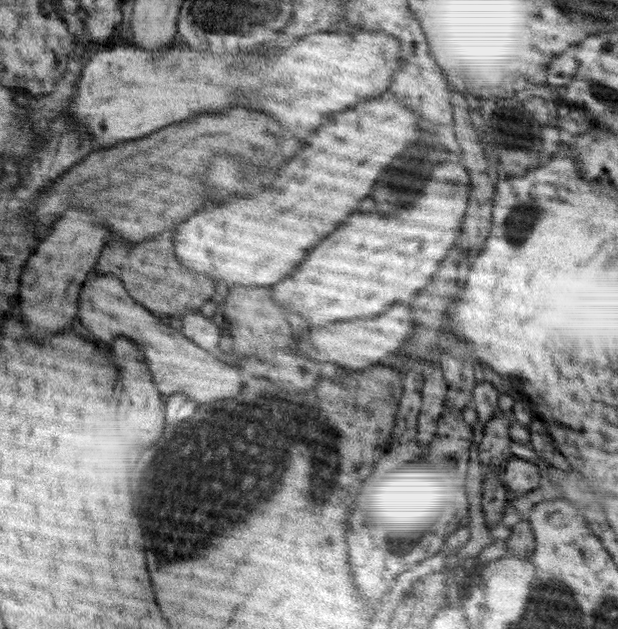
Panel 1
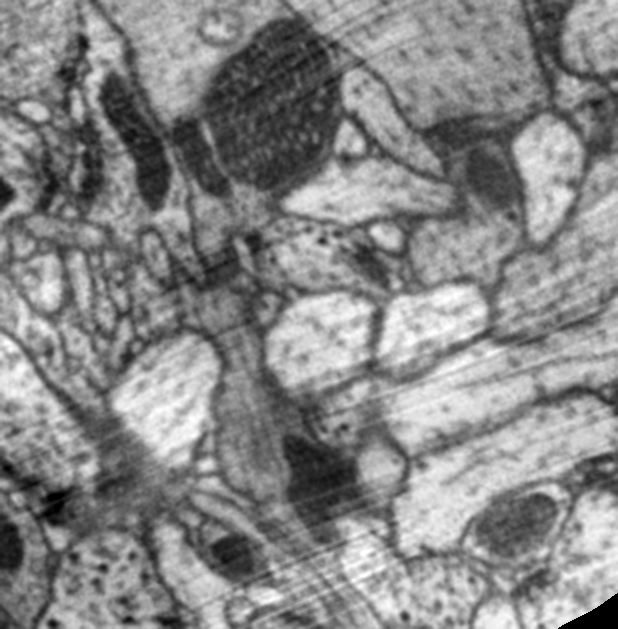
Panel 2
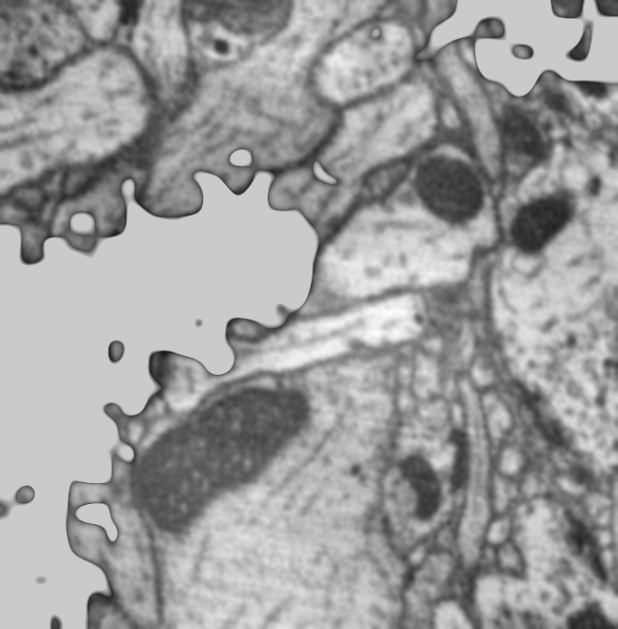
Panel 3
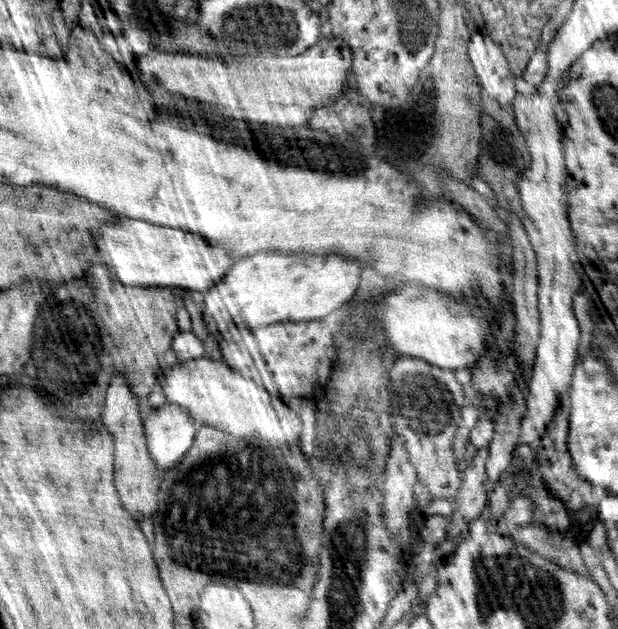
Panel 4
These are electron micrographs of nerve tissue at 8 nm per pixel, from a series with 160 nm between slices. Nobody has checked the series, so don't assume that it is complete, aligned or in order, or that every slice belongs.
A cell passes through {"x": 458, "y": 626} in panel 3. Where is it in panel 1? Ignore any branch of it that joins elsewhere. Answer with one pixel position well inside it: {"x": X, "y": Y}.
{"x": 449, "y": 628}

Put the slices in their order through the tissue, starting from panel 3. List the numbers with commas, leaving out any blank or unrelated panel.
3, 1, 2, 4

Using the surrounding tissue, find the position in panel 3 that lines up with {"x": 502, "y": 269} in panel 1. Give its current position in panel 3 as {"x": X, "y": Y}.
{"x": 504, "y": 280}

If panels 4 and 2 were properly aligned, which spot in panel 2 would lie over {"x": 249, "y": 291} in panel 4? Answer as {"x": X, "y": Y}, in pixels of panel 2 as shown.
{"x": 363, "y": 308}

